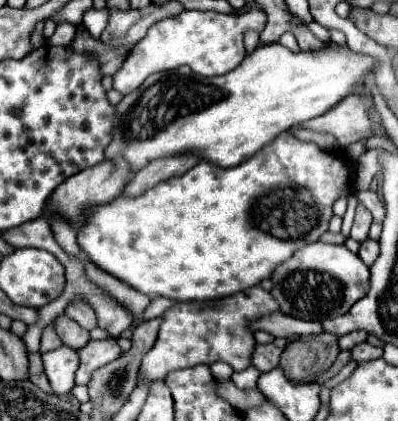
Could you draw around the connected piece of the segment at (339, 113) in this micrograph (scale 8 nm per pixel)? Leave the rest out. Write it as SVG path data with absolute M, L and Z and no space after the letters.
M349 95L341 99L335 107L331 107L327 113L295 125L289 129L289 133L297 129L311 129L317 133L329 133L337 139L341 147L349 147L355 141L371 137L371 121L367 117L367 99Z

